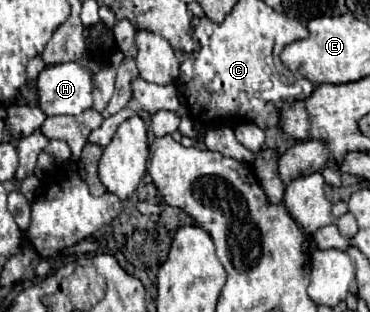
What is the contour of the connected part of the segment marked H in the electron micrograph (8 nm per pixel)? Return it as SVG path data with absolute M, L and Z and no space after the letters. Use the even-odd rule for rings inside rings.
M77 62L43 68L37 78L39 106L47 116L81 114L93 104L93 80Z

